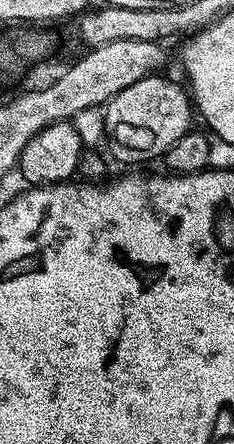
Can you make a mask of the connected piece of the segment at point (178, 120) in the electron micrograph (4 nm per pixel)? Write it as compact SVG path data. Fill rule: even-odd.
M152 76L149 78L142 78L137 80L137 84L129 84L129 88L125 88L125 92L117 92L117 96L113 96L111 101L106 103L105 111L107 115L104 116L103 122L107 125L107 134L111 137L111 150L115 153L115 158L119 162L143 162L146 158L159 158L162 159L166 155L169 148L173 148L173 144L177 144L177 140L181 140L181 136L185 136L187 131L192 129L193 122L191 122L191 114L193 118L193 102L189 97L188 91L183 90L175 82L170 82L167 78L159 78L163 76Z

